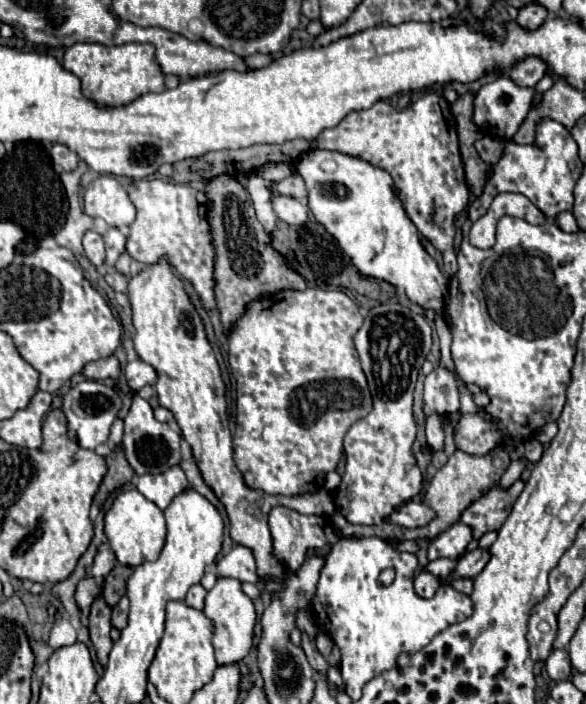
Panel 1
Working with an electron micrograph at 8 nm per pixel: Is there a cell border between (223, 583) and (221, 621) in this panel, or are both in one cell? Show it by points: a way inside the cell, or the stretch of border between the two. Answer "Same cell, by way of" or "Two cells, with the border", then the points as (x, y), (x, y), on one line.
Same cell, by way of (214, 595)

